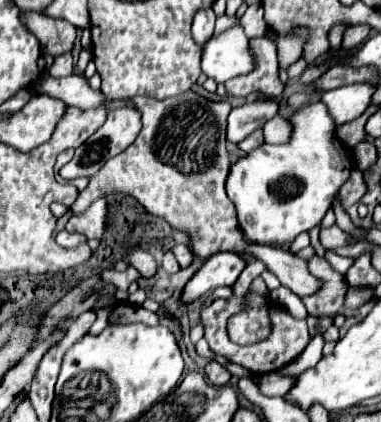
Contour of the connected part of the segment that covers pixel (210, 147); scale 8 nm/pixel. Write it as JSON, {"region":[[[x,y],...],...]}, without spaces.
{"region":[[[194,89],[162,101],[134,97],[132,103],[142,113],[142,131],[138,139],[120,155],[108,159],[106,165],[94,177],[90,177],[88,187],[80,191],[70,211],[80,215],[98,197],[128,193],[146,211],[166,219],[172,229],[186,233],[198,257],[208,259],[218,251],[252,255],[260,259],[266,269],[272,271],[280,283],[296,295],[306,297],[318,291],[320,281],[308,273],[304,259],[288,249],[248,243],[238,225],[236,209],[224,191],[224,181],[230,169],[226,127],[232,105],[226,101],[210,101],[198,95]]]}

